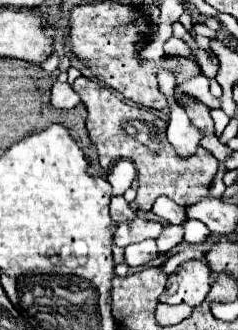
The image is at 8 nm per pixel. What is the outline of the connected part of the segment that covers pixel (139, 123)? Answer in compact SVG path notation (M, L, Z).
M78 77L72 83L72 89L80 95L82 103L86 105L86 129L98 149L102 169L108 169L114 159L128 159L136 165L140 183L136 201L140 209L150 211L160 195L170 197L182 207L194 205L198 197L210 197L210 185L218 173L218 161L210 151L200 147L196 155L180 159L166 139L166 121L158 117L156 111L128 105L124 103L124 99L120 99L118 93L86 77Z

